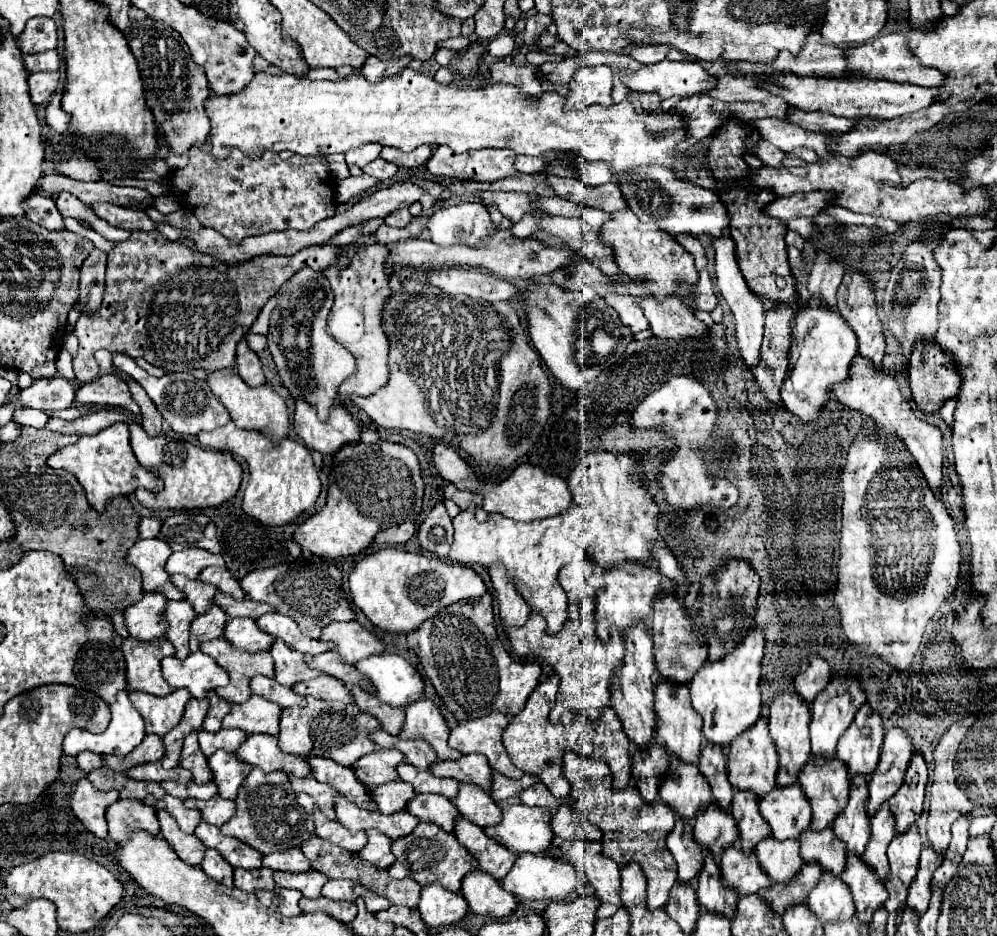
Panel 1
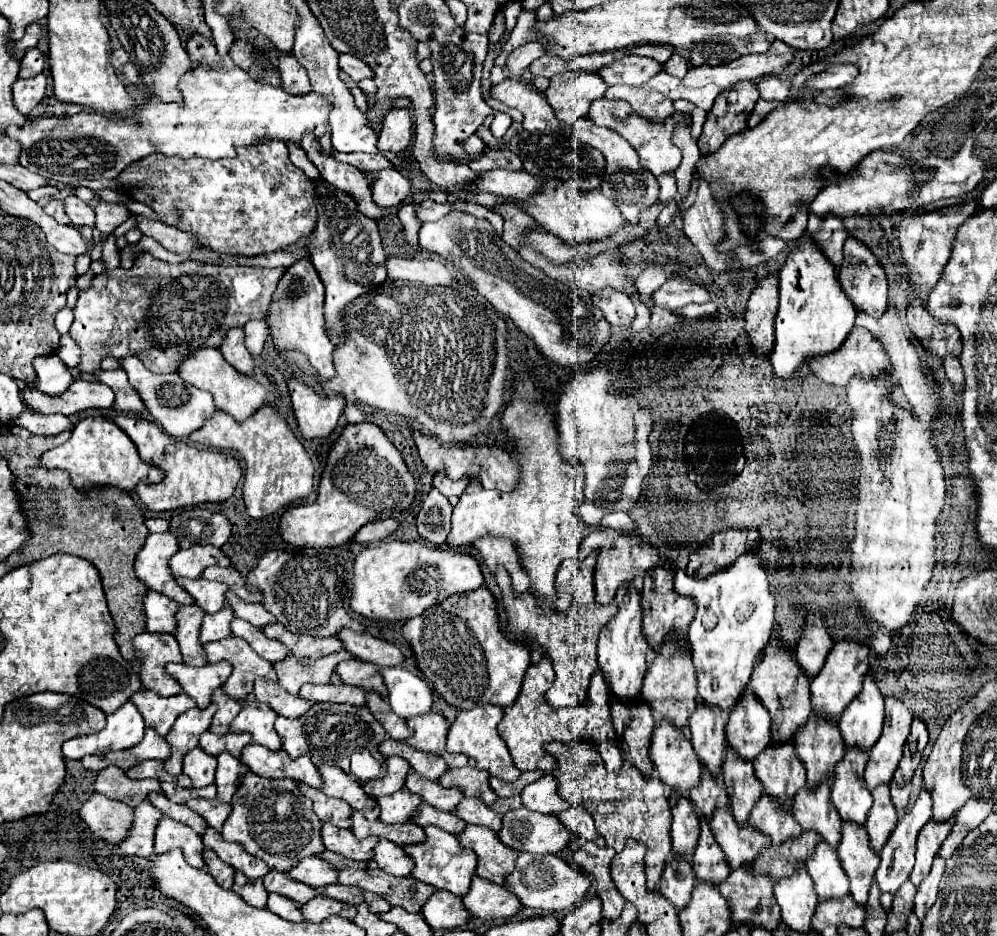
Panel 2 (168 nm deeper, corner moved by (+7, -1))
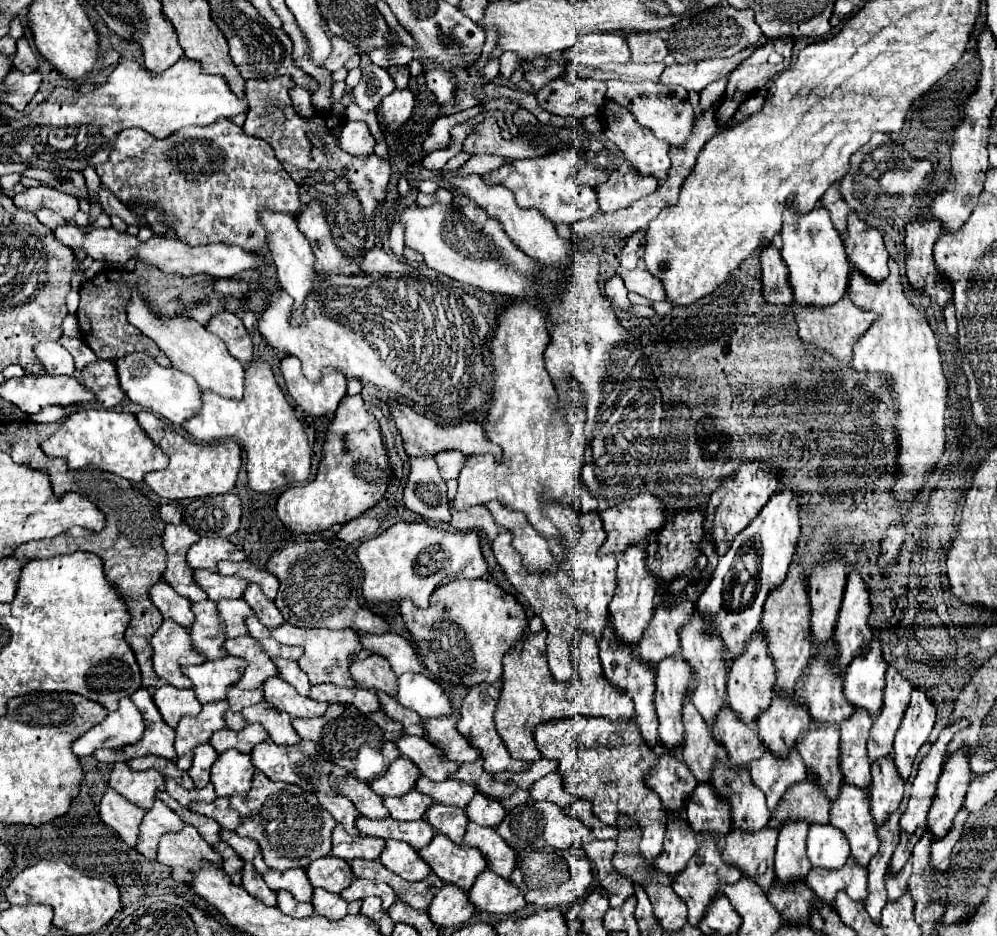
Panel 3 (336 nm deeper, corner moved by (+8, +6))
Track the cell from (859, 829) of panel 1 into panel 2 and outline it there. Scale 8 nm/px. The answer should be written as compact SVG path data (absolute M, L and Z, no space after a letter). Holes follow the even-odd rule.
M847 749L845 759L837 763L831 785L831 801L835 803L843 821L865 825L873 797L865 787L863 769L867 765L867 753Z

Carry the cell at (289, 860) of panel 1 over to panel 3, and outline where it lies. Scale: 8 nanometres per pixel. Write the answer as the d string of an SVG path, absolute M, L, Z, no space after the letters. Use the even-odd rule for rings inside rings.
M324 856L314 860L306 872L312 886L322 886L328 892L342 892L352 884L350 864L336 856Z

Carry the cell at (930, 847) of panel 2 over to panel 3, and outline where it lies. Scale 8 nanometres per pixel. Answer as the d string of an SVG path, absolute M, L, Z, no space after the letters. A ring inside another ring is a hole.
M960 748L946 760L944 772L938 780L934 804L926 820L936 838L942 838L952 828L952 820L964 804L964 796L972 778L974 774L968 764L968 748Z

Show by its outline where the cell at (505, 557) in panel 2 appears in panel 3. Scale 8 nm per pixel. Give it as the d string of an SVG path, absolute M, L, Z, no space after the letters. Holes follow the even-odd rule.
M450 502L450 514L452 514L450 524L456 530L462 530L462 532L484 530L490 540L494 540L498 536L498 532L500 532L500 528L496 526L496 522L492 520L492 514L484 506L466 508L466 512L456 512L456 508L452 508L452 502Z

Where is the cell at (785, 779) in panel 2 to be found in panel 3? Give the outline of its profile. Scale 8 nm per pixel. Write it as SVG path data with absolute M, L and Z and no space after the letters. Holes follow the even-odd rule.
M772 694L772 704L760 714L758 736L760 742L778 756L786 756L788 748L796 746L810 726L808 708L796 704L796 698Z

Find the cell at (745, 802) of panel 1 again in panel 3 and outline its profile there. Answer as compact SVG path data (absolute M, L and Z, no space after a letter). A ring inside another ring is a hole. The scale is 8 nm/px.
M724 704L712 724L714 738L724 744L728 750L730 762L734 766L746 766L750 768L750 762L754 758L760 758L764 752L764 744L756 740L756 722L744 724L728 704Z

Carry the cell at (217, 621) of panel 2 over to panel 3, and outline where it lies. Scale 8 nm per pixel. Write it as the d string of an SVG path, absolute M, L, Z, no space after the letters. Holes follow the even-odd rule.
M238 598L238 600L220 600L218 602L218 612L220 618L226 622L226 636L228 638L238 638L246 636L246 618L252 616L252 608L248 608L248 602Z

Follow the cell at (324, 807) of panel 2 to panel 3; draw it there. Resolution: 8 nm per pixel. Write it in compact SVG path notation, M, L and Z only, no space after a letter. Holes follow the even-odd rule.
M318 792L316 796L320 800L320 806L324 810L328 810L336 818L336 822L346 828L348 834L352 834L352 836L360 834L358 828L356 828L356 818L360 814L358 814L356 806L346 796L340 796L340 794L338 796L328 796L328 794L322 794L322 792Z

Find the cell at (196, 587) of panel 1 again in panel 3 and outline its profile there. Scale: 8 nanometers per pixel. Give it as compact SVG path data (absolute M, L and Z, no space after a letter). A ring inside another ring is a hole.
M196 570L194 578L198 586L202 586L210 600L218 602L224 598L242 598L244 588L248 588L248 580L238 576L222 576L210 570Z

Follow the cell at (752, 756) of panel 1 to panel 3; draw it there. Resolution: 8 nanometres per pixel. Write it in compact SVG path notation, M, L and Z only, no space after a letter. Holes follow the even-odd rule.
M756 630L752 640L748 640L748 648L738 656L728 672L728 704L734 712L740 714L740 720L754 722L768 708L772 700L772 684L776 684L776 670L772 658L768 656L768 644L764 644L764 632Z

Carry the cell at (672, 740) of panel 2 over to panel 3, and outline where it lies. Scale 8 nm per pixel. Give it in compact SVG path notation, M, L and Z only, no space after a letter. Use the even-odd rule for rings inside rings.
M668 656L656 666L654 704L658 712L658 738L666 748L678 748L684 742L682 702L692 678L692 668L682 656Z

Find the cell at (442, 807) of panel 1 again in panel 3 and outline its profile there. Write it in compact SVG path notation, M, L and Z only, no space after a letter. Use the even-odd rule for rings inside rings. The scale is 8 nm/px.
M432 804L432 808L428 808L428 812L426 812L424 818L426 818L436 830L440 830L440 832L446 834L450 840L454 840L456 844L462 844L464 832L466 832L466 824L470 822L464 808L444 806L444 804Z

